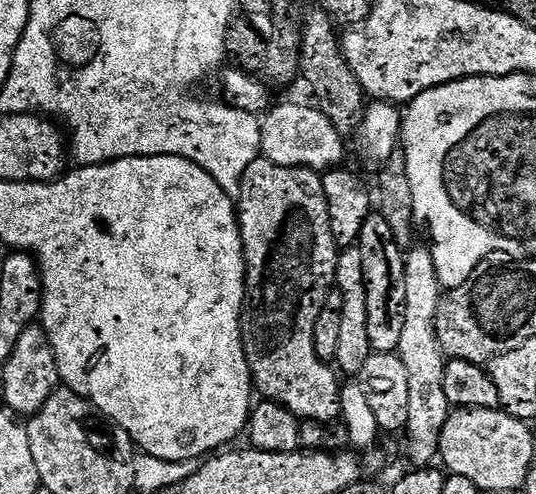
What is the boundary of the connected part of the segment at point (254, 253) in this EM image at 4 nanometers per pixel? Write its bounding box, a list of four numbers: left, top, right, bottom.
[237,157,341,424]

